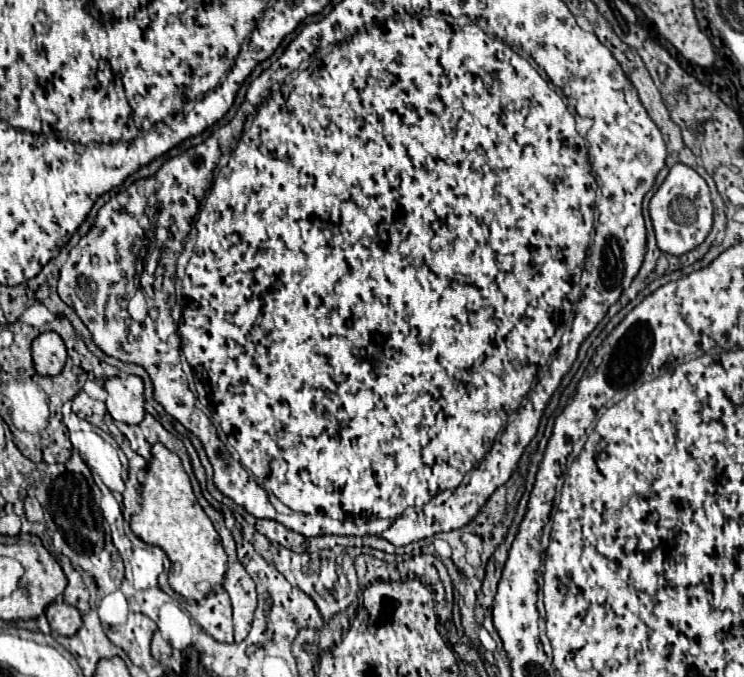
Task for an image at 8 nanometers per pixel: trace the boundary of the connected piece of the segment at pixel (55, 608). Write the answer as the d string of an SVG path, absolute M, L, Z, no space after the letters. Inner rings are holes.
M53 602L45 610L49 626L59 632L61 636L73 636L81 628L81 616L75 606L69 606L67 602Z

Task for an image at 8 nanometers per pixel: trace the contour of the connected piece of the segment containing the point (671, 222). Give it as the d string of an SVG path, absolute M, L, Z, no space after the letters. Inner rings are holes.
M675 164L661 188L653 194L649 204L649 214L653 222L653 230L657 234L657 246L665 250L665 254L681 256L703 244L713 224L713 206L709 198L707 182L689 166Z

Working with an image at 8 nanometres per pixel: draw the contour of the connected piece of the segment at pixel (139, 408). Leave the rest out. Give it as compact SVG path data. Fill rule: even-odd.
M115 376L105 380L107 410L117 422L139 424L145 416L143 380L139 376Z

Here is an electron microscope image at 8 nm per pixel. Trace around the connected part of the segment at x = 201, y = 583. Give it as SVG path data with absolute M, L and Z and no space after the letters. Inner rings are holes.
M159 442L153 444L151 454L153 458L147 466L147 480L141 486L141 512L131 518L131 530L143 542L163 548L163 552L169 556L171 588L187 600L201 600L224 579L227 554L209 516L197 504L189 476L185 474L177 454L173 454Z

